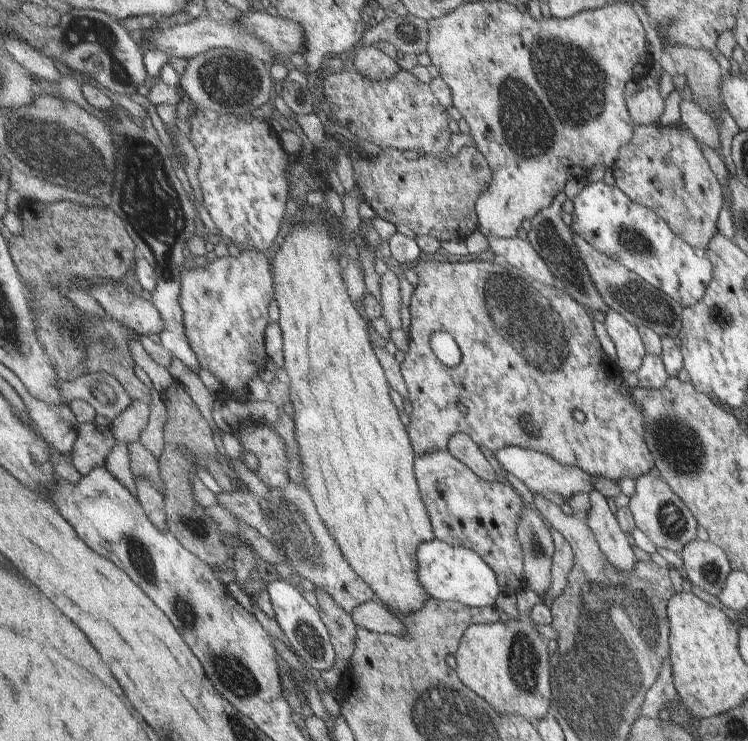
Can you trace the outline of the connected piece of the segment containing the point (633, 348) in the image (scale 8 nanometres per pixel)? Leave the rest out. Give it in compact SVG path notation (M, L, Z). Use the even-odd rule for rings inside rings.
M607 308L602 322L616 354L616 366L634 372L641 366L645 349L636 326L629 324L623 315Z

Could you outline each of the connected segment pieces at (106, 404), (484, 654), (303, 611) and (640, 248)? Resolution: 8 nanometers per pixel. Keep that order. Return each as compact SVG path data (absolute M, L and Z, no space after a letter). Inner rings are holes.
M85 371L78 379L61 379L56 387L69 403L83 399L98 413L111 420L125 412L131 403L130 394L111 373Z
M523 588L515 596L519 613L516 621L508 619L505 624L502 624L498 620L486 625L469 625L466 628L458 649L453 655L456 664L455 672L458 678L475 694L483 698L488 707L496 714L520 716L531 724L535 724L535 721L541 721L549 710L549 664L547 664L549 652L545 650L541 636L535 631L533 627L535 624L530 621L528 611L533 604L541 603L542 600L527 588Z
M267 579L264 583L271 600L272 609L274 610L274 620L284 632L289 644L293 646L298 656L315 668L315 670L329 670L333 668L335 662L334 648L331 644L328 632L326 631L323 621L320 619L318 610L312 608L305 601L305 598L283 579Z
M584 181L584 187L572 200L572 203L573 222L569 227L595 250L616 260L628 271L633 271L637 276L645 279L652 287L674 300L681 308L695 305L704 296L714 273L712 262L706 251L687 244L683 238L679 238L678 234L671 230L668 224L654 211L631 202L631 199L627 198L627 195L623 194L619 187L605 185L603 181Z

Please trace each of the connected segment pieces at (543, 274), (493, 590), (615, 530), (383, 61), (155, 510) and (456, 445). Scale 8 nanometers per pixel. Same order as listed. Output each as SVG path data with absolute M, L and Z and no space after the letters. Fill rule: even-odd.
M486 237L491 252L498 259L505 259L511 269L521 272L521 275L529 277L543 286L554 286L556 281L549 272L545 261L537 254L530 242L518 237L500 239Z
M435 538L423 541L415 553L418 582L426 595L437 601L451 601L479 609L491 607L497 598L497 576L475 551L454 547Z
M596 489L588 492L589 508L584 514L586 525L593 533L601 552L620 571L628 573L633 566L633 552L619 528L616 516L607 507L606 498Z
M366 43L363 47L356 47L352 62L359 74L371 80L391 78L399 71L398 62L385 55L376 46L369 46Z
M143 476L133 477L133 481L137 492L137 501L147 520L158 531L169 532L170 528L166 523L163 497L160 492L155 490L149 480Z
M455 433L450 438L446 450L449 454L454 455L459 462L470 467L472 471L480 479L491 482L497 480L495 478L495 470L491 468L491 464L487 462L487 458L479 452L479 448L473 444L473 439L463 433Z

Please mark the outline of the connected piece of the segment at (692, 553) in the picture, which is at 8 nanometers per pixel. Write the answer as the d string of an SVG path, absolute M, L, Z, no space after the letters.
M695 539L679 552L686 579L707 596L718 596L730 572L726 554L711 541Z

